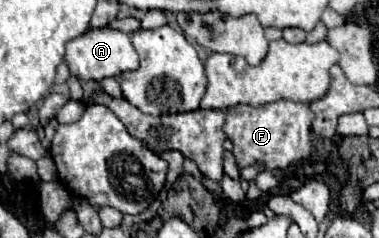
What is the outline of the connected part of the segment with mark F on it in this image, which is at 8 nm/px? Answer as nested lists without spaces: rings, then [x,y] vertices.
[[[277,100],[263,106],[233,106],[227,110],[225,134],[233,140],[235,160],[239,168],[245,168],[253,162],[265,162],[265,170],[273,172],[277,168],[285,170],[291,164],[307,158],[311,154],[311,122],[313,112],[303,102]]]

